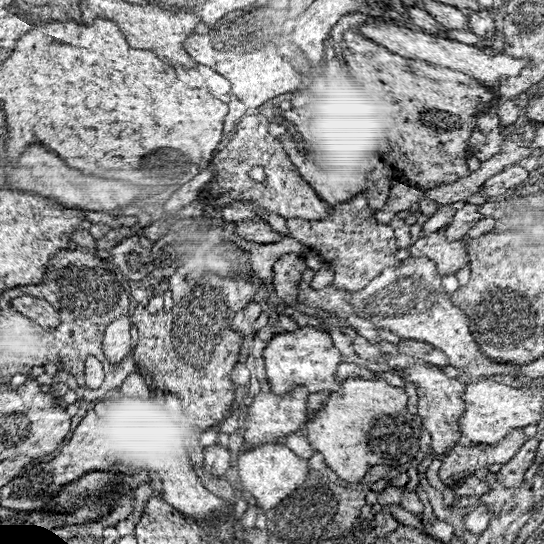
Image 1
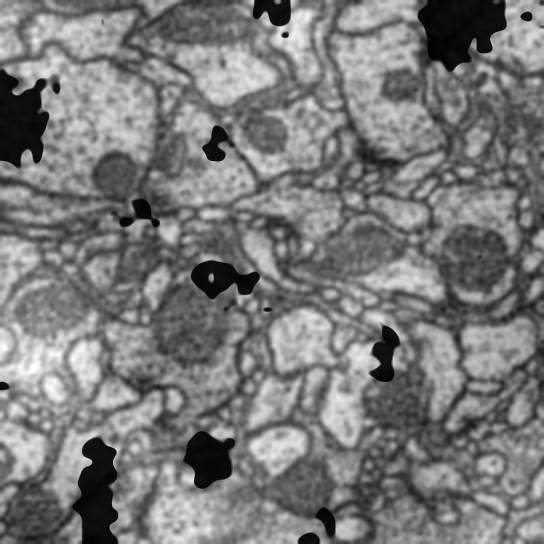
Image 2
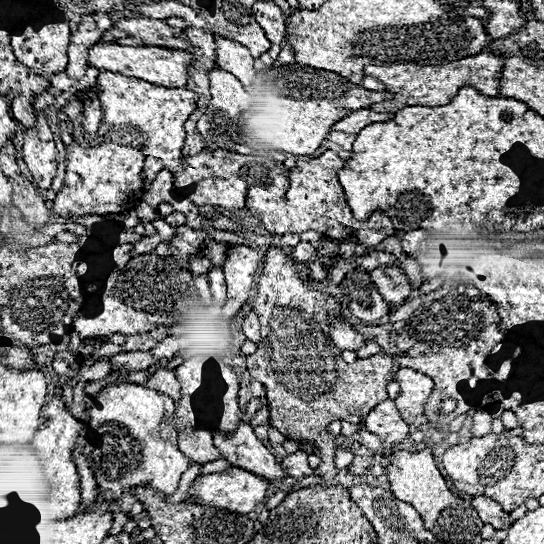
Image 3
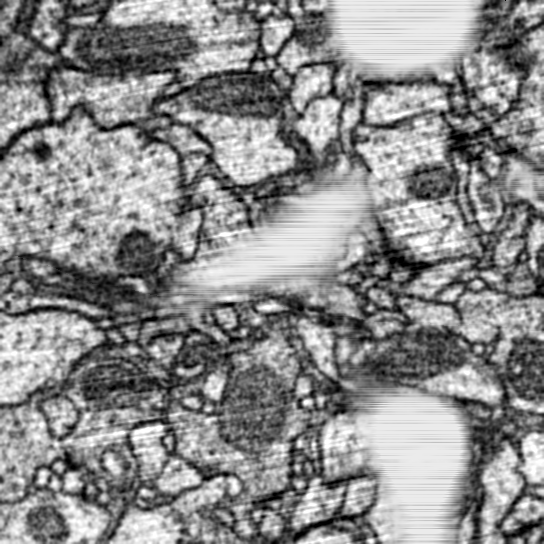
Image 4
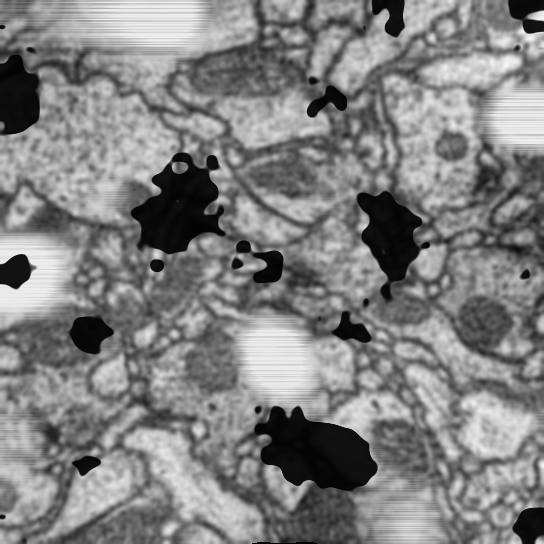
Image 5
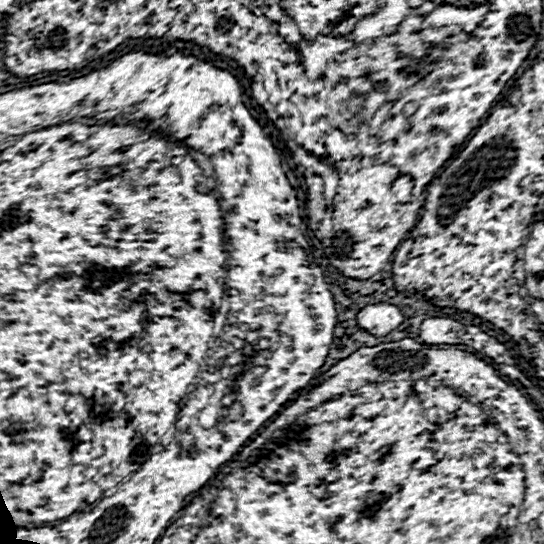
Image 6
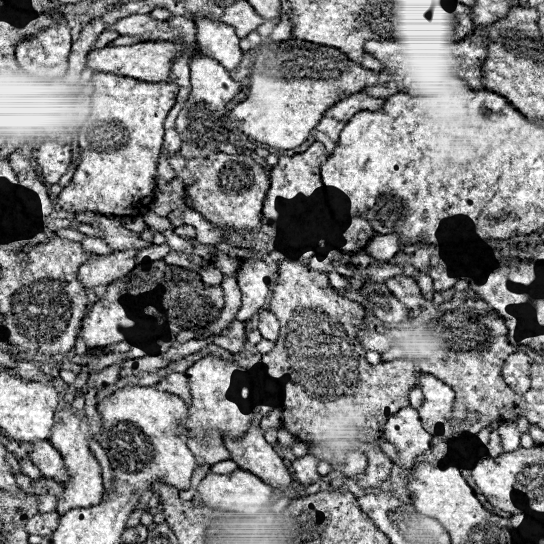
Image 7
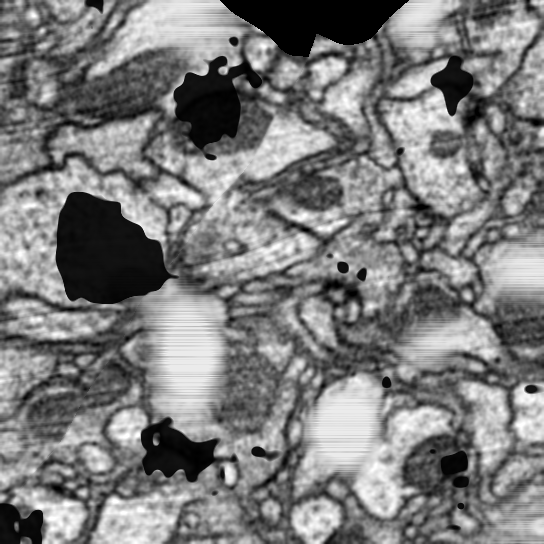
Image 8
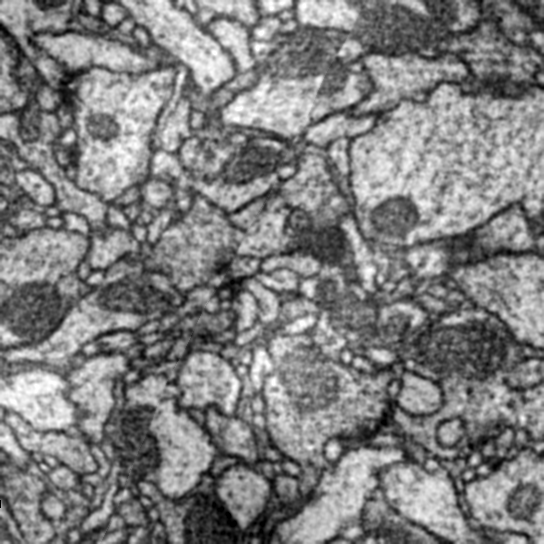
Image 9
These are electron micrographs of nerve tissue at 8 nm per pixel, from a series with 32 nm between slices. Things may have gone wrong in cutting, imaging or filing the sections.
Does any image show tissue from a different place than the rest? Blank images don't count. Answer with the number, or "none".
6

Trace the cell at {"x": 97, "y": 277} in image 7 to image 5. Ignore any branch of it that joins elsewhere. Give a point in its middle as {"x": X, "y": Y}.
{"x": 429, "y": 260}

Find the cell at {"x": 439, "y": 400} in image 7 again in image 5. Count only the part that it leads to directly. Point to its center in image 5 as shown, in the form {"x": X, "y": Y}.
{"x": 111, "y": 379}

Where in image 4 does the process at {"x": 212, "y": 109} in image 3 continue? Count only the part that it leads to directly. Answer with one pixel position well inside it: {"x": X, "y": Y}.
{"x": 319, "y": 127}

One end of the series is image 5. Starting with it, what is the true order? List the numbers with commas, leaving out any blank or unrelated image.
5, 9, 1, 8, 2, 4, 3, 7

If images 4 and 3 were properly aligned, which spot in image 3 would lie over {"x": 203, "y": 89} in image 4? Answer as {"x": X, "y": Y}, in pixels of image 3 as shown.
{"x": 335, "y": 82}

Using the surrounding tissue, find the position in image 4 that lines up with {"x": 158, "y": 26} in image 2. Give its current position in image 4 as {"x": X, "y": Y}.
{"x": 194, "y": 92}

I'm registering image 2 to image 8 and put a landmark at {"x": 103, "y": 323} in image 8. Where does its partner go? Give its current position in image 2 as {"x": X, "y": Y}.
{"x": 84, "y": 210}

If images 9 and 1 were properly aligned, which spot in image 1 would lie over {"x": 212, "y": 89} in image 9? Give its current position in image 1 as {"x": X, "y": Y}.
{"x": 308, "y": 51}

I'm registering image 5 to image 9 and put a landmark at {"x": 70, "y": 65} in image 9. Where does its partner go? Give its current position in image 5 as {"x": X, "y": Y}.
{"x": 483, "y": 85}

